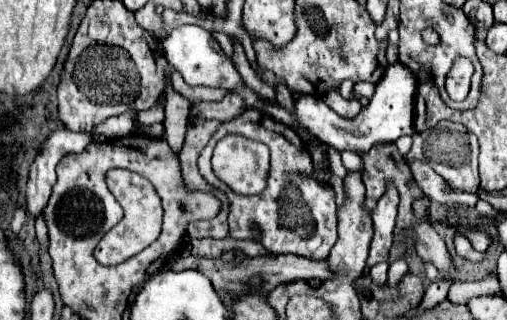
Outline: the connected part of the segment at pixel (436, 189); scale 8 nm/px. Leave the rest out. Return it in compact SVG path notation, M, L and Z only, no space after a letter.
M417 160L410 165L410 169L413 177L418 179L418 186L423 194L432 201L440 204L461 204L467 207L475 207L477 204L476 194L453 190L428 163Z

